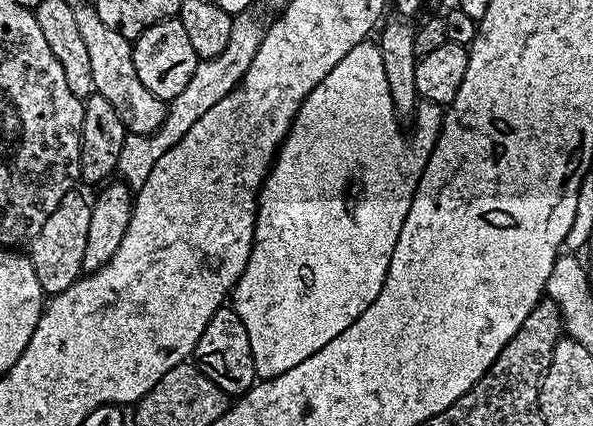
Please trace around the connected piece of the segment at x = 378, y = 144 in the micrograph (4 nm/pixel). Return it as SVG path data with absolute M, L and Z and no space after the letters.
M367 41L356 45L312 93L300 105L300 109L294 118L294 124L290 126L290 132L286 134L286 140L278 148L278 157L274 160L274 166L266 174L266 180L262 182L262 189L258 193L258 216L254 226L254 244L252 253L248 257L248 265L244 265L244 273L238 278L232 292L232 306L234 312L244 321L244 329L248 329L248 345L252 345L252 361L254 362L254 373L259 380L271 379L280 373L288 373L300 361L308 361L312 353L324 349L332 337L340 337L348 325L376 301L380 289L384 285L384 277L388 273L388 265L392 261L392 249L396 249L396 241L400 237L400 229L404 229L404 217L408 217L408 209L414 200L414 194L418 188L418 182L422 171L426 167L428 157L432 149L438 144L438 135L442 132L443 108L437 103L419 102L416 114L413 116L414 132L410 140L406 140L404 132L398 128L399 116L394 110L394 102L390 96L390 89L386 74L384 73L384 57L382 48L377 42Z

